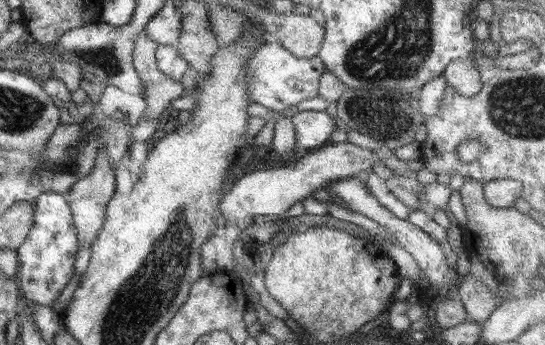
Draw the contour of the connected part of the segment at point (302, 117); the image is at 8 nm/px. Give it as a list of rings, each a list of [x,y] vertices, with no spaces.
[[[332,110],[296,112],[291,120],[295,123],[297,147],[307,150],[329,142],[330,135],[337,129]]]

